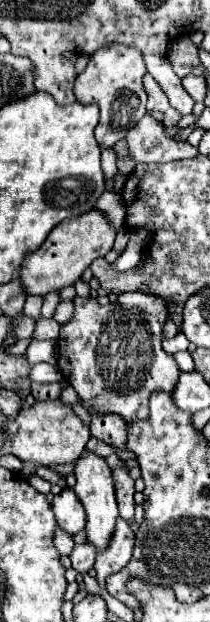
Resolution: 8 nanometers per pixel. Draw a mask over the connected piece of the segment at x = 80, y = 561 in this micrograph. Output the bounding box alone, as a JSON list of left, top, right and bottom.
[70,542,96,576]

